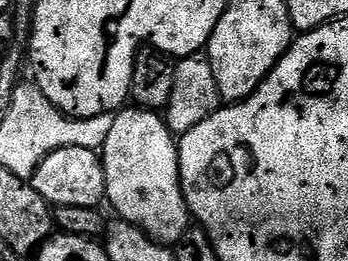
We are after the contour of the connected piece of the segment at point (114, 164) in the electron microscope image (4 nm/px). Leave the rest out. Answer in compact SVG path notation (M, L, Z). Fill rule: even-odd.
M127 105L115 115L113 129L101 149L107 178L106 202L127 223L140 227L150 238L159 241L167 231L167 195L178 196L179 149L164 116L158 111Z

